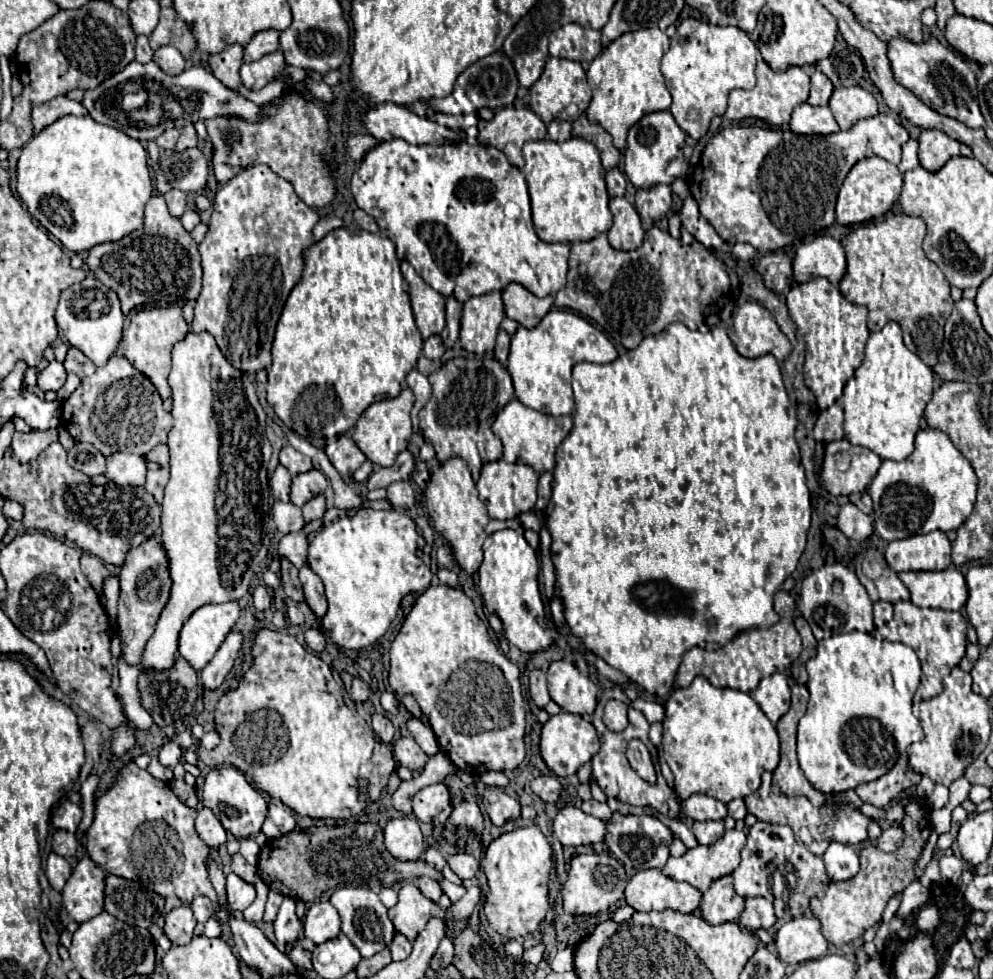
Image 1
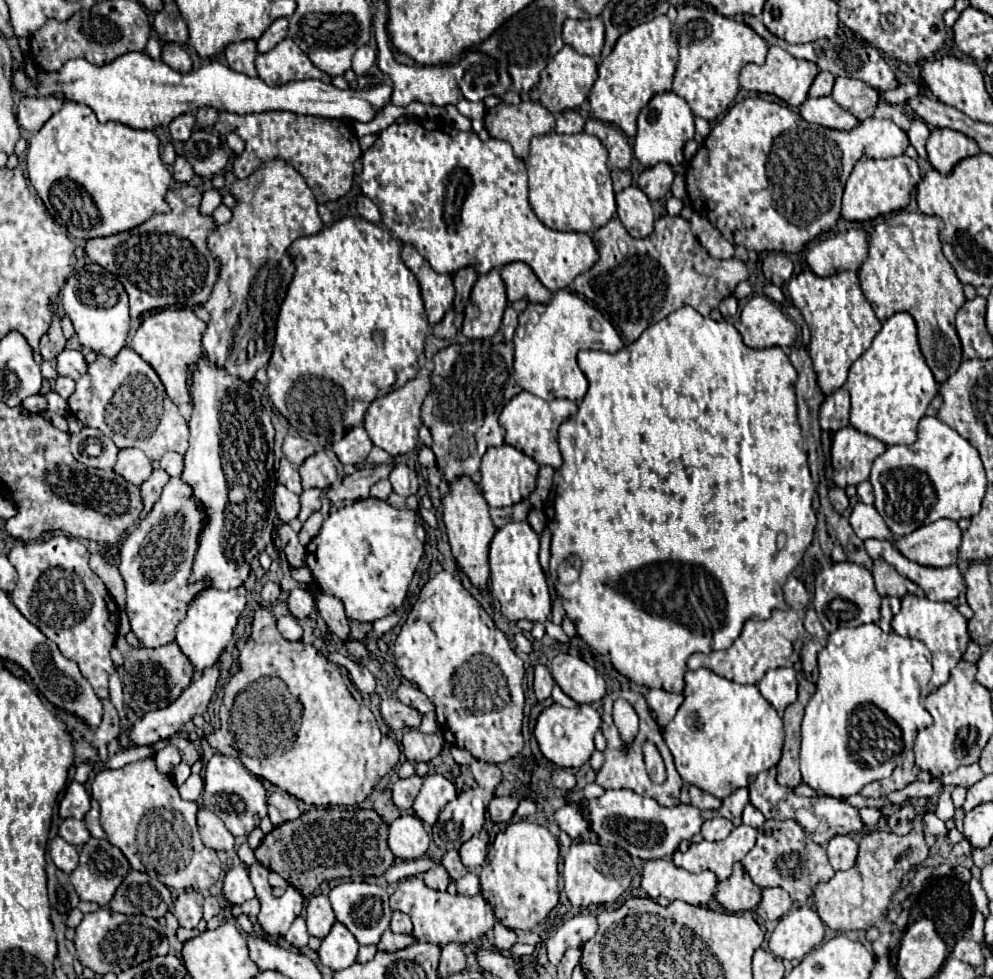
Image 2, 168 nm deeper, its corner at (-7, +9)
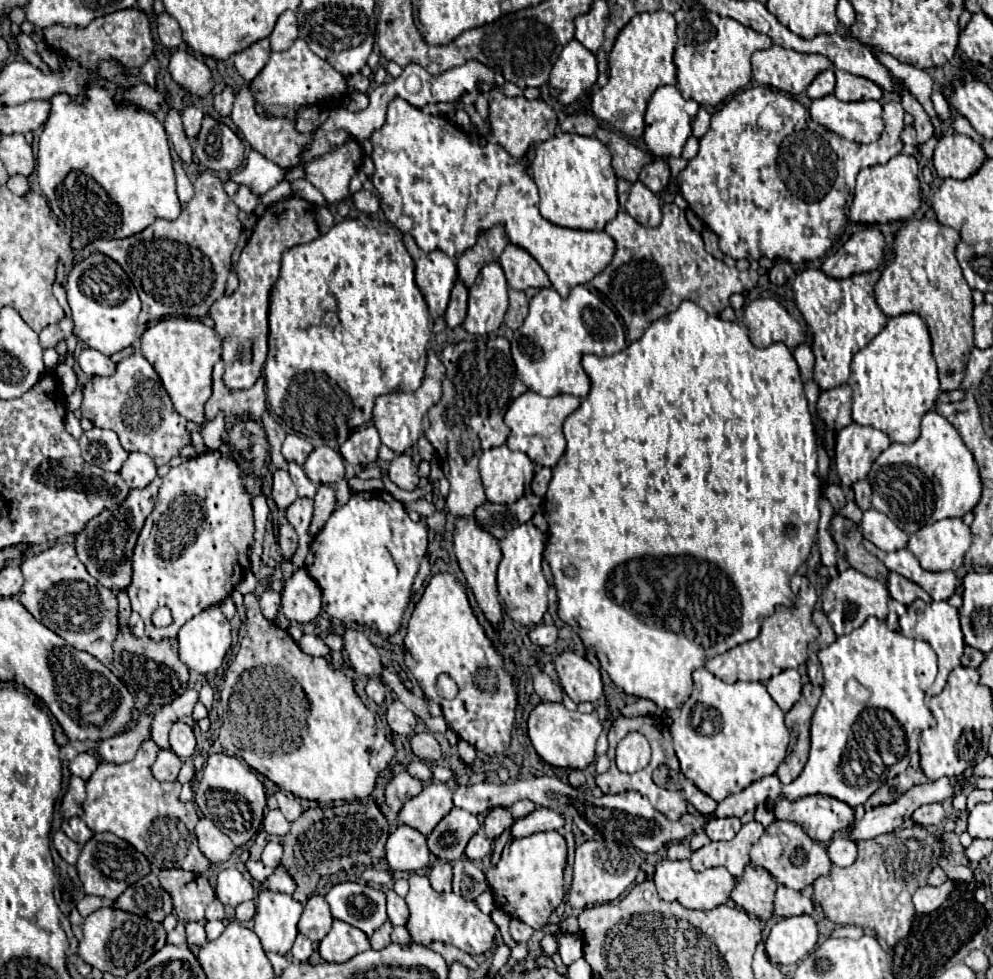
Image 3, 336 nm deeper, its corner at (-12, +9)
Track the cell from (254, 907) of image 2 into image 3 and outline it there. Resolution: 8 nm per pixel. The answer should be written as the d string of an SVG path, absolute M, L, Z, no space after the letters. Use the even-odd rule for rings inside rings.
M244 901L236 907L236 919L238 921L248 921L248 919L254 917L254 913L256 913L256 903L254 901Z

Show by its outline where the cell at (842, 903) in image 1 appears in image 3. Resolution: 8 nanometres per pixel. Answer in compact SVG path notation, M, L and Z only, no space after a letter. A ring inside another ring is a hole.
M912 825L908 829L898 829L892 833L878 835L870 841L858 841L858 859L850 867L832 867L832 873L828 877L820 877L814 881L814 901L820 903L826 917L836 925L856 925L862 929L876 931L878 937L882 937L888 947L896 947L900 941L904 941L912 929L914 923L914 905L912 905L912 893L918 887L926 885L928 873L936 867L946 863L946 859L940 857L942 843L934 839L934 835L924 825Z

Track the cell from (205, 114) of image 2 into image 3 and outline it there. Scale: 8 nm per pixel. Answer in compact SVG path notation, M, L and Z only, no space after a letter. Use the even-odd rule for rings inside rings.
M224 89L222 93L214 95L214 111L220 117L228 117L232 113L232 103L234 103L234 93L232 89Z

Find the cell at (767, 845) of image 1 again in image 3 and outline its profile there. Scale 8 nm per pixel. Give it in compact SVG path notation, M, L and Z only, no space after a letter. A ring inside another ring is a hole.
M774 821L770 827L766 827L766 831L758 839L758 843L752 845L750 863L754 867L766 869L776 879L776 883L786 885L796 891L804 891L818 877L830 875L830 869L832 869L832 861L828 857L826 847L822 843L810 839L808 833L800 825L788 823L788 821Z

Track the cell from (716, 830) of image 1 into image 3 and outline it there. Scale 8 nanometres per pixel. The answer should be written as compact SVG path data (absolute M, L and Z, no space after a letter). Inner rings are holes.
M726 817L726 819L712 819L706 823L704 831L712 841L722 841L722 839L732 839L740 831L742 823L738 817Z

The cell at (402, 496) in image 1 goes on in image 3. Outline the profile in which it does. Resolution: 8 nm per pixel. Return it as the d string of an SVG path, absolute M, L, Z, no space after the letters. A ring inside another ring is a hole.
M398 455L392 459L390 469L388 469L388 477L404 491L414 491L418 487L419 476L416 465L412 463L410 455Z

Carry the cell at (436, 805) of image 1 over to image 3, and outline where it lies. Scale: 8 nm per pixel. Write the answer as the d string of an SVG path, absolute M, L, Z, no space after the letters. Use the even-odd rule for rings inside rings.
M432 779L424 785L420 795L404 803L404 807L400 809L400 821L418 829L424 835L430 835L440 819L448 815L454 807L452 795L454 793L446 783Z

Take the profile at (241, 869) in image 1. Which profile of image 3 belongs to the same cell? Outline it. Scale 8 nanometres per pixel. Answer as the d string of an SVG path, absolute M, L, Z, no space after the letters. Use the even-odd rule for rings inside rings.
M270 889L258 891L258 909L254 915L254 933L260 937L264 951L288 953L298 935L302 903L292 895Z

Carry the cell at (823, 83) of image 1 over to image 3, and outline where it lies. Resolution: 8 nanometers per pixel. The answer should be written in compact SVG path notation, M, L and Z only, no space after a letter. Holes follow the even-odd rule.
M826 69L822 71L814 81L812 85L808 87L806 95L810 99L820 99L820 97L826 97L834 91L834 85L836 85L836 77L834 77L834 69Z

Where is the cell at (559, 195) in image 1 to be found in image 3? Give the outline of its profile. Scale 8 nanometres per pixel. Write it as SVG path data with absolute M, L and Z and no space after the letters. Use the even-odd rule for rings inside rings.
M558 133L552 139L535 147L535 156L531 162L532 178L540 193L540 213L554 225L568 229L598 229L602 231L608 221L618 215L617 176L610 165L608 147L596 137L584 137L576 133Z

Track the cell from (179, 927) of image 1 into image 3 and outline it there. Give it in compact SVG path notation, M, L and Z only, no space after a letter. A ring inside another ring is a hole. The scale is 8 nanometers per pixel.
M182 869L160 871L160 883L174 901L174 913L180 921L202 921L208 903L216 899L204 875L194 875Z

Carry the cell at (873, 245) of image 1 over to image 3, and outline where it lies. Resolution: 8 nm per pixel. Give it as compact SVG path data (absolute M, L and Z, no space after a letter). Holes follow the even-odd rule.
M936 219L906 221L894 235L890 247L894 259L884 265L880 279L874 285L876 303L886 317L896 317L900 311L914 311L928 325L942 391L960 387L966 373L968 355L974 349L972 289L962 277L962 269L954 257L958 237L960 235L956 229L946 227Z

